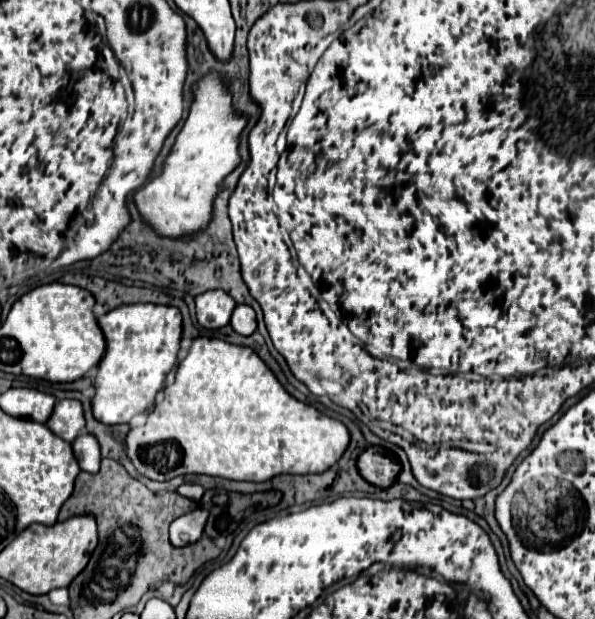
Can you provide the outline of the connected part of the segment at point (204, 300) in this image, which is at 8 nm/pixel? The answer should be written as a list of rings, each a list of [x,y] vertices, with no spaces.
[[[210,291],[196,297],[196,317],[204,329],[220,329],[228,325],[234,311],[234,299],[224,291]]]

